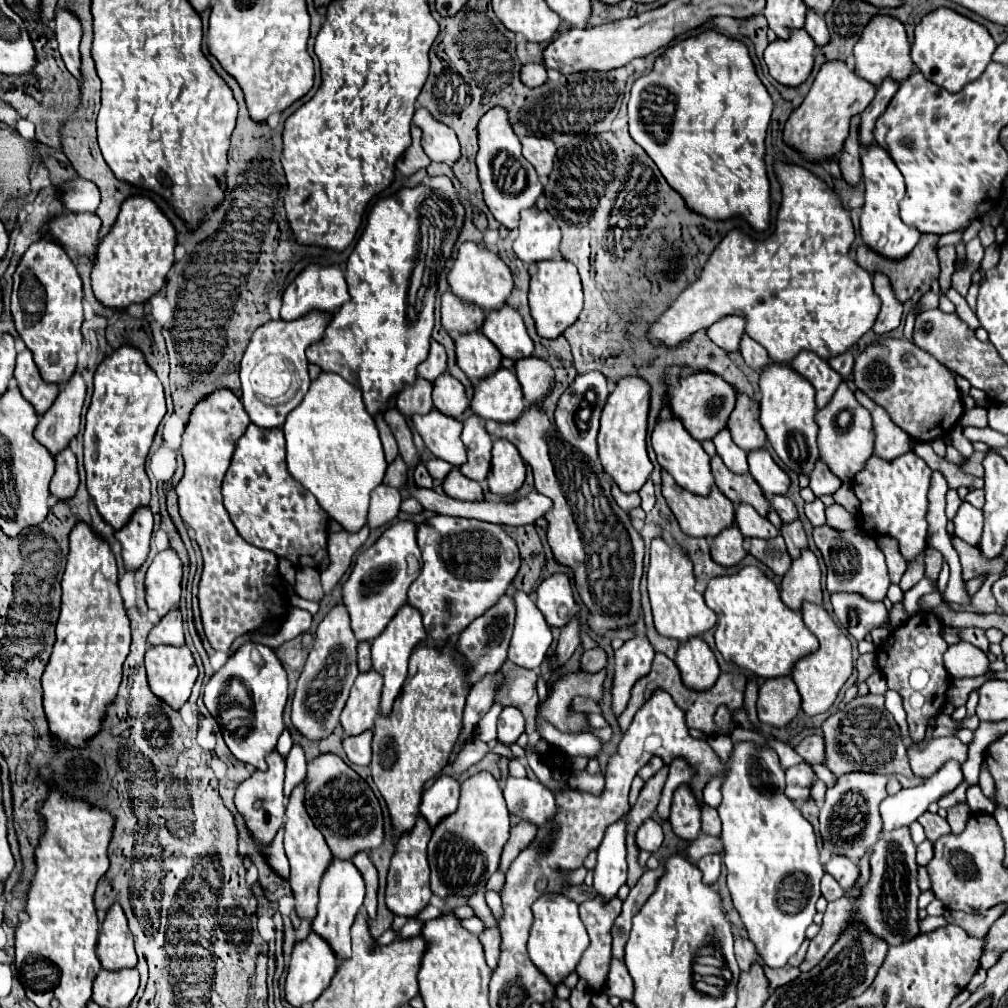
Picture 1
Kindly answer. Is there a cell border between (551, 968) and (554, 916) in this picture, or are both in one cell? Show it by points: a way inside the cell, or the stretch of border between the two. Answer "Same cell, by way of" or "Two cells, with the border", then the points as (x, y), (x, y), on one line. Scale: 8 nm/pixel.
Same cell, by way of (554, 962), (554, 928)

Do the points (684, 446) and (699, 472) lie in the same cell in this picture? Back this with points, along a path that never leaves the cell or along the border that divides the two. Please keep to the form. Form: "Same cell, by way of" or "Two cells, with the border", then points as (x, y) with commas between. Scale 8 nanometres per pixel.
Same cell, by way of (692, 461)

